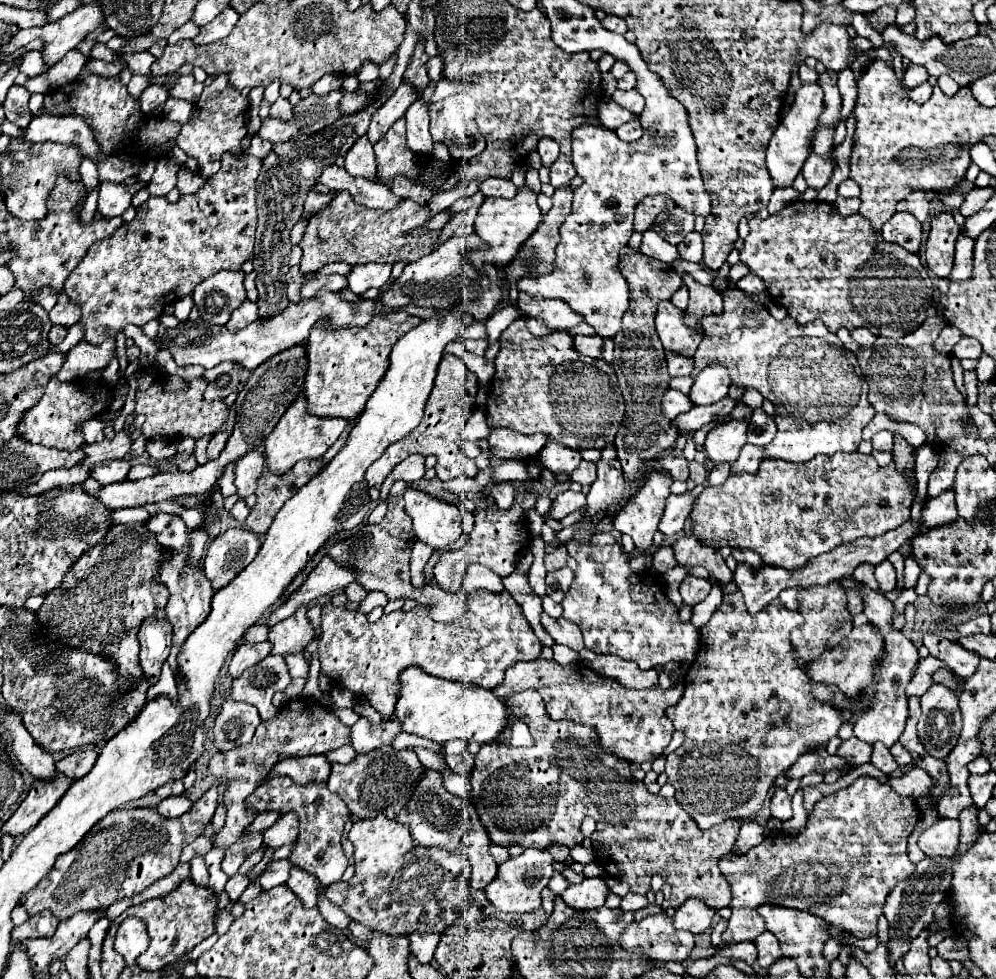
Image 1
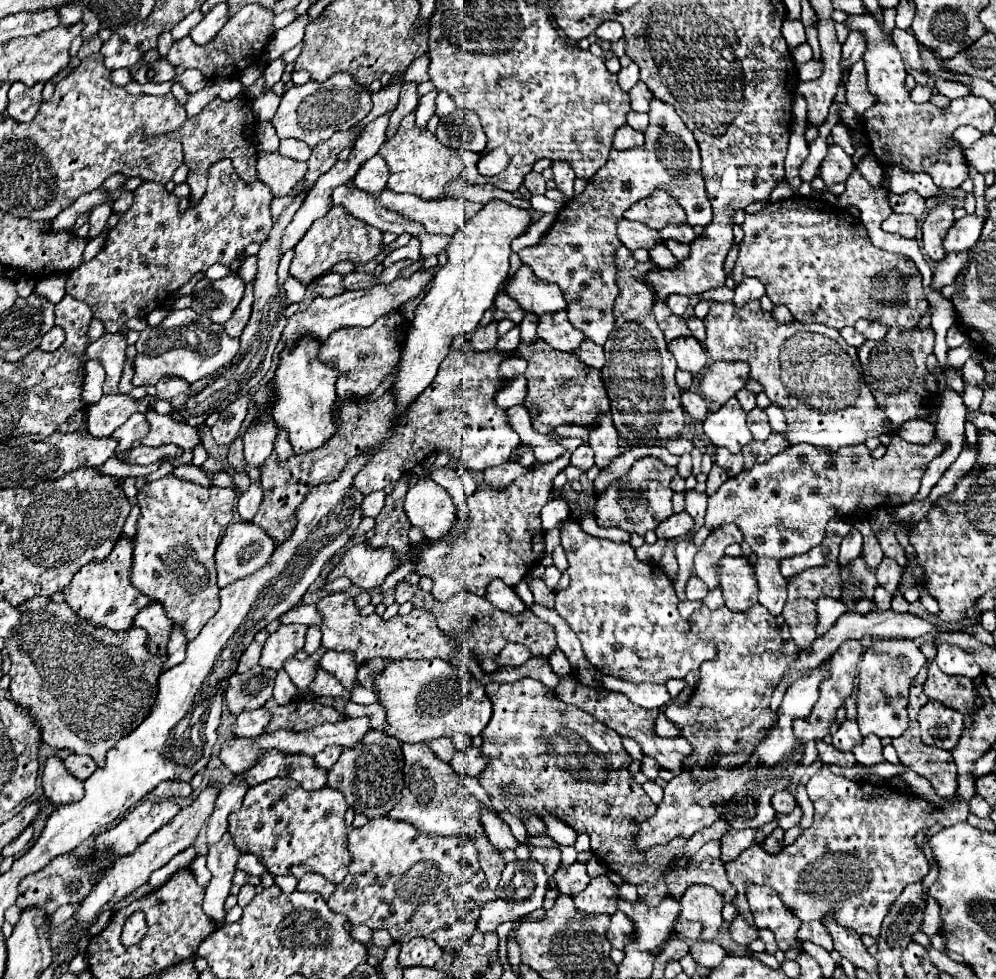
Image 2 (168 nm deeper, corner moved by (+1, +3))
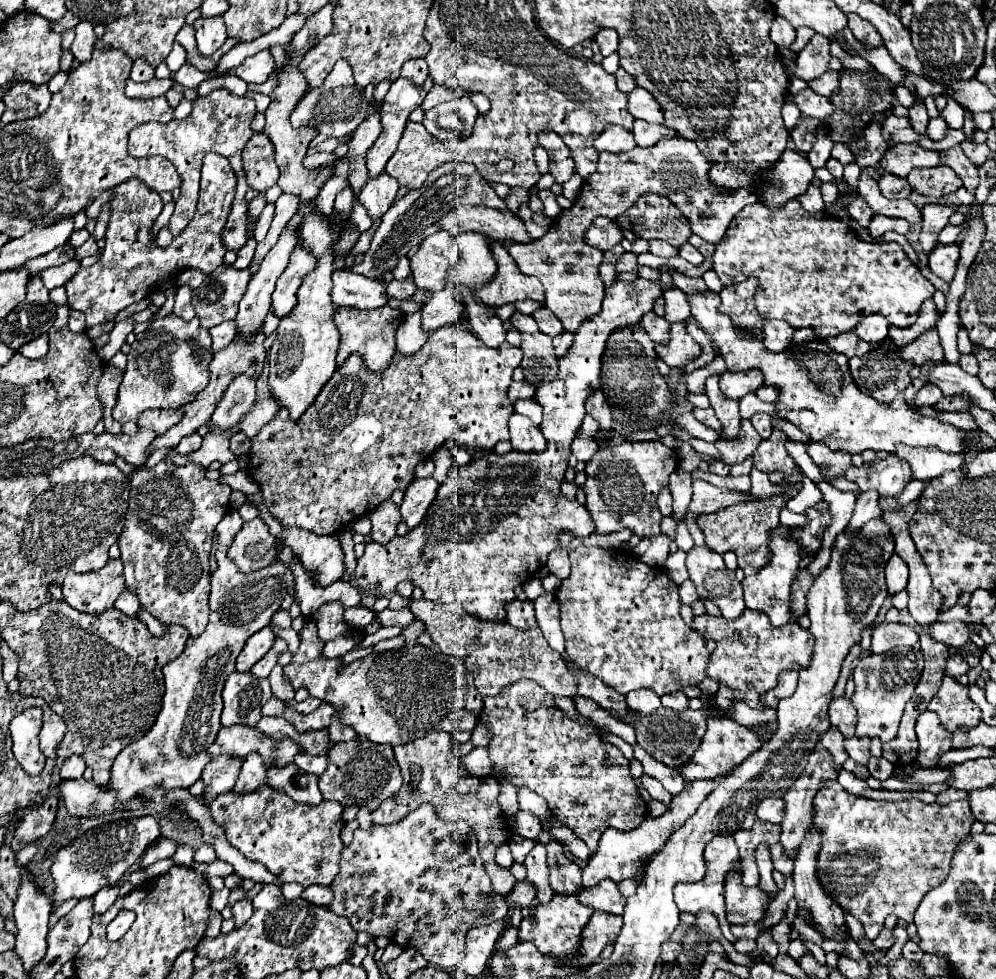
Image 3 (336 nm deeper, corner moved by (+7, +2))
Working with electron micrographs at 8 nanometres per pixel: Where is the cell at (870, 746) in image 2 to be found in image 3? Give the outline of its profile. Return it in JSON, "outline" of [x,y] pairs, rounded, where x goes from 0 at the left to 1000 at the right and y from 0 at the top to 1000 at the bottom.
{"outline":[[[849,754],[849,768],[861,780],[871,780],[873,774],[873,754]]]}

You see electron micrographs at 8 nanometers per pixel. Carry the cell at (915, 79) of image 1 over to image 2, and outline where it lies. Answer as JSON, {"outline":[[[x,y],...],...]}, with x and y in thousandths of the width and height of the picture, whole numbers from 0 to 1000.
{"outline":[[[920,87],[920,89],[914,93],[914,99],[916,99],[916,103],[920,103],[920,105],[930,105],[930,103],[934,101],[934,97],[936,97],[936,91],[934,91],[932,87]]]}

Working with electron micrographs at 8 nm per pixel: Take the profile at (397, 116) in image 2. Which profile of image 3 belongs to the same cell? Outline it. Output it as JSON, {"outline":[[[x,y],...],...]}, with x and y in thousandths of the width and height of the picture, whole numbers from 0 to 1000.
{"outline":[[[402,80],[394,86],[384,104],[384,137],[367,155],[367,172],[371,182],[378,182],[386,176],[392,157],[396,157],[400,151],[412,114],[424,106],[426,98],[428,92],[408,80]]]}

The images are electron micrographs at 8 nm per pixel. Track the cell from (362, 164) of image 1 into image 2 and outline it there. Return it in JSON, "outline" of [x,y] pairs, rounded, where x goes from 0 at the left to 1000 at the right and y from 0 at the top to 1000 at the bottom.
{"outline":[[[376,158],[369,164],[365,164],[365,169],[361,169],[355,181],[357,191],[369,197],[384,195],[388,191],[388,185],[390,185],[390,171],[382,158]]]}

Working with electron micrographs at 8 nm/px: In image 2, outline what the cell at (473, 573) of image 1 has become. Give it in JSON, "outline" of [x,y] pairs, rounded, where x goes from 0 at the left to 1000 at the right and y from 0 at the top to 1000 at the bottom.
{"outline":[[[502,591],[490,596],[486,612],[490,612],[498,622],[504,622],[508,626],[524,626],[528,622],[526,616],[514,604],[514,600],[506,598],[506,593],[502,593]]]}

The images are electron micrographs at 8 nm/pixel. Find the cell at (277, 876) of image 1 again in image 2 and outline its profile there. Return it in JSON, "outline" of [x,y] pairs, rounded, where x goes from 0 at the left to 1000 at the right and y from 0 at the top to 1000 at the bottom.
{"outline":[[[281,894],[281,896],[275,896],[275,902],[277,902],[281,908],[285,908],[285,912],[293,912],[293,910],[297,908],[299,898],[293,896],[293,894]]]}

